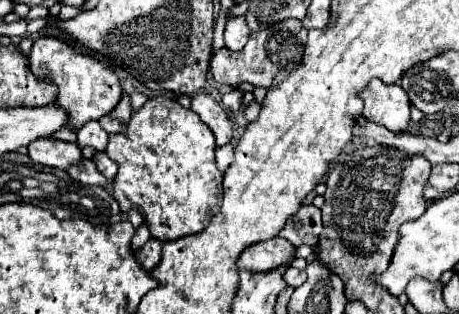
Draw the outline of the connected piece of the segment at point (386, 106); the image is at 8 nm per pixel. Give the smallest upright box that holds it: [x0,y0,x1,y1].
[361,79,413,133]

